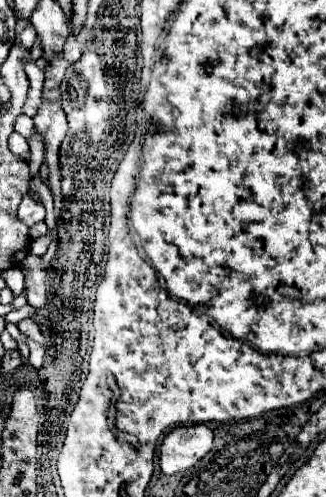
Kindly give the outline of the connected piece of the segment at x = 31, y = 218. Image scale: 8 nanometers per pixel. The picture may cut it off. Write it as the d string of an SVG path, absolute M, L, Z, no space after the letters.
M26 193L24 199L22 199L22 203L20 203L20 207L18 207L18 215L24 219L24 223L28 227L32 227L34 223L44 221L46 209L44 209L44 205L40 201L36 201L32 195Z

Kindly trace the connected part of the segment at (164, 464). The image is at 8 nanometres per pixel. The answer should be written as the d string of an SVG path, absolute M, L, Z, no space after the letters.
M180 425L160 445L160 469L166 475L194 467L210 449L214 433L206 425Z

